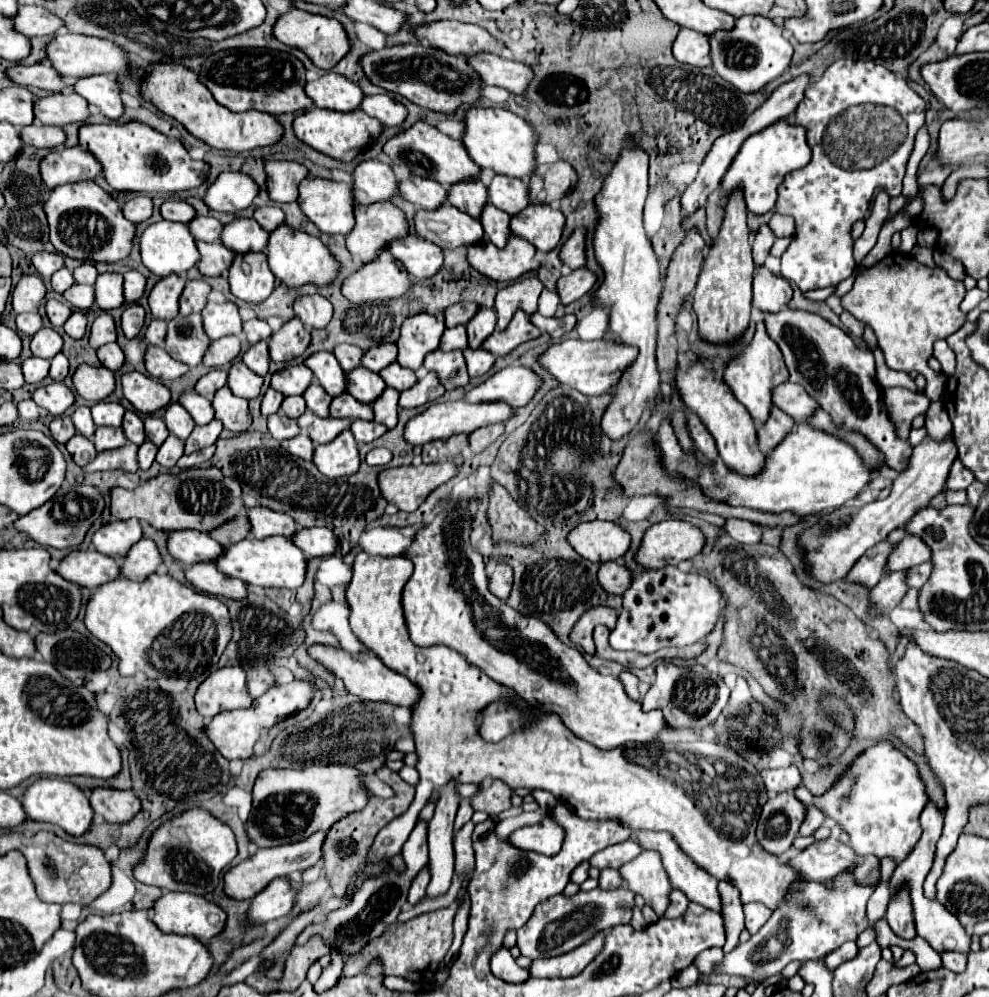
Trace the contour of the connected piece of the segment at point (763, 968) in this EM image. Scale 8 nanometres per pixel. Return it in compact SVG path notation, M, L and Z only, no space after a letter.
M840 873L840 877L834 877L830 883L792 881L792 889L774 909L766 925L746 943L740 943L734 951L726 953L724 959L714 965L714 973L742 975L762 981L778 975L794 959L820 959L842 943L856 941L868 927L866 901L874 889L874 885L856 885L852 873Z

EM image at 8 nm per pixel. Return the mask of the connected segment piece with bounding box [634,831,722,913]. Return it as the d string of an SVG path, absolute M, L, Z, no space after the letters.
M636 831L634 833L636 839L640 839L640 845L644 849L652 849L652 851L658 851L662 855L662 863L664 863L664 869L668 873L668 879L672 883L674 889L680 889L690 901L694 903L700 903L708 909L716 909L716 913L722 913L722 899L720 899L720 893L718 893L718 881L716 877L712 877L710 873L704 873L704 869L700 869L700 865L696 865L688 855L684 855L680 851L680 847L676 845L676 841L668 835L668 833L654 833L654 831Z

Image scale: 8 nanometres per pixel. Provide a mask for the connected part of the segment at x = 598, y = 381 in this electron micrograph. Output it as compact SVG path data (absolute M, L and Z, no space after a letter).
M564 339L560 343L550 345L540 357L538 363L546 369L560 385L576 389L584 395L600 395L620 379L620 373L636 359L636 349L628 345L614 345L612 341L580 341L580 339Z

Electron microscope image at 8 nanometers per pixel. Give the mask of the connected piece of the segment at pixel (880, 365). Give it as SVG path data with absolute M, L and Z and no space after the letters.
M878 345L872 347L870 351L872 351L874 357L876 357L876 381L878 381L884 389L888 389L888 387L906 387L906 389L910 389L910 391L916 391L916 385L914 385L914 381L910 379L908 373L894 371L894 369L890 369L890 367L884 363L884 355L882 355L882 351L880 351Z

